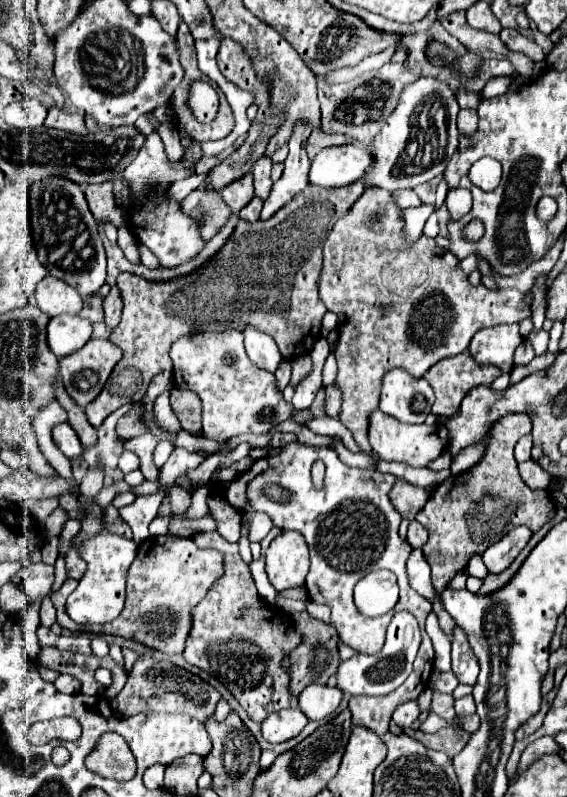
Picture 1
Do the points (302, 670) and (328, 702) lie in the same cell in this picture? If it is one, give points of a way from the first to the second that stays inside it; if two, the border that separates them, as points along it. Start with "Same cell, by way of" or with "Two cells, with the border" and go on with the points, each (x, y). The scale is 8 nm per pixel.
Two cells, with the border (299, 698), (300, 693), (302, 693), (302, 691), (308, 685), (315, 683), (326, 683)

